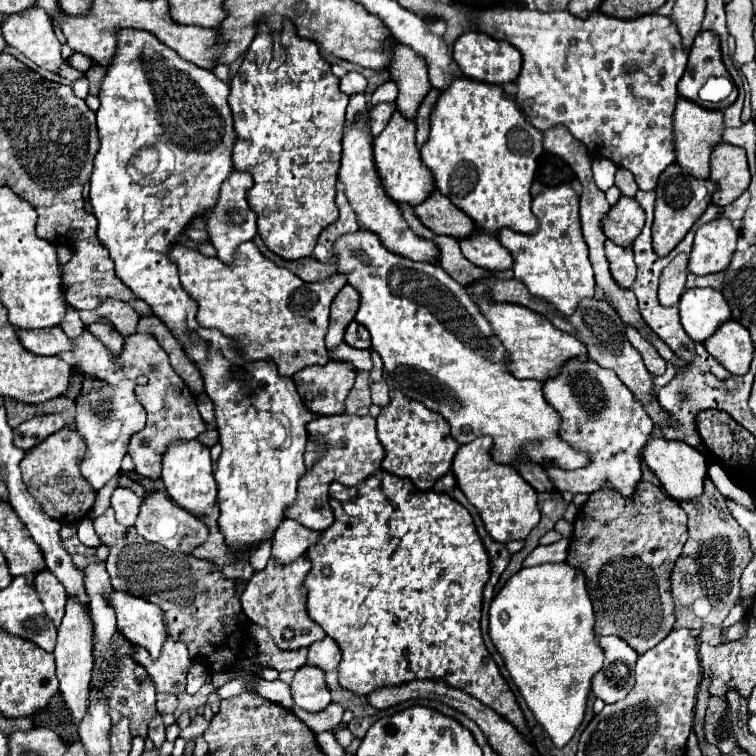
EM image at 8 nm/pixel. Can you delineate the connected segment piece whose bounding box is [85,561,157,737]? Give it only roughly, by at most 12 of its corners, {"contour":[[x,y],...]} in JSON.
{"contour":[[105,563],[85,569],[95,627],[93,683],[111,721],[147,737],[155,685],[115,629]]}

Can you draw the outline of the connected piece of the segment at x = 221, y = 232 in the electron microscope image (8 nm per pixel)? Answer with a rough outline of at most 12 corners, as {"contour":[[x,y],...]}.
{"contour":[[249,173],[223,183],[207,229],[217,257],[231,263],[235,249],[257,233],[247,205]]}

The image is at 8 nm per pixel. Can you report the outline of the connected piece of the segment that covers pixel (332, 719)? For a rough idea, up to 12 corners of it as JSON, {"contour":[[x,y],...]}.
{"contour":[[331,703],[321,713],[305,713],[293,705],[313,733],[333,731],[341,723],[345,709]]}

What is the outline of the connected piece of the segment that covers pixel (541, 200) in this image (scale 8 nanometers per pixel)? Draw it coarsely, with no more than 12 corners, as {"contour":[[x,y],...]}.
{"contour":[[571,185],[533,199],[535,235],[499,241],[515,279],[569,315],[595,297]]}

